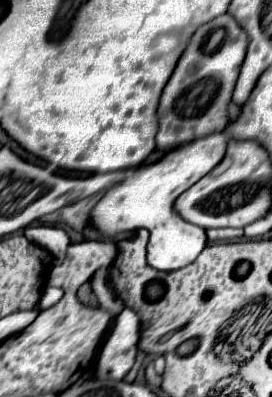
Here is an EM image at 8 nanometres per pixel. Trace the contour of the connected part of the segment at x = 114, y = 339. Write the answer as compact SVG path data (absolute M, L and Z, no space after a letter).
M123 309L97 357L97 379L121 381L133 367L139 343L139 317L131 309Z

